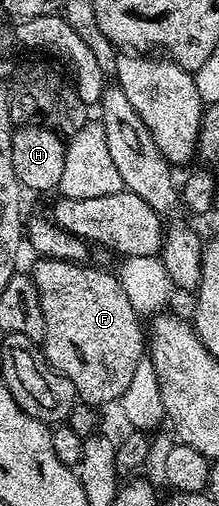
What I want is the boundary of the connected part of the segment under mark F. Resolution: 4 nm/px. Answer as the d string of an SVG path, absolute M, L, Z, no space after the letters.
M44 259L38 260L35 271L33 270L33 278L39 296L41 297L41 311L45 313L45 337L41 344L43 352L47 354L47 359L55 368L66 377L66 379L75 386L76 396L84 403L92 405L100 405L99 403L111 403L122 400L125 389L129 389L129 381L133 378L133 373L137 370L137 365L144 362L145 359L145 327L139 324L141 318L140 312L129 301L129 297L125 293L125 289L121 289L118 278L114 274L111 275L107 271L98 271L95 267L87 267L83 263L70 263L64 259Z

